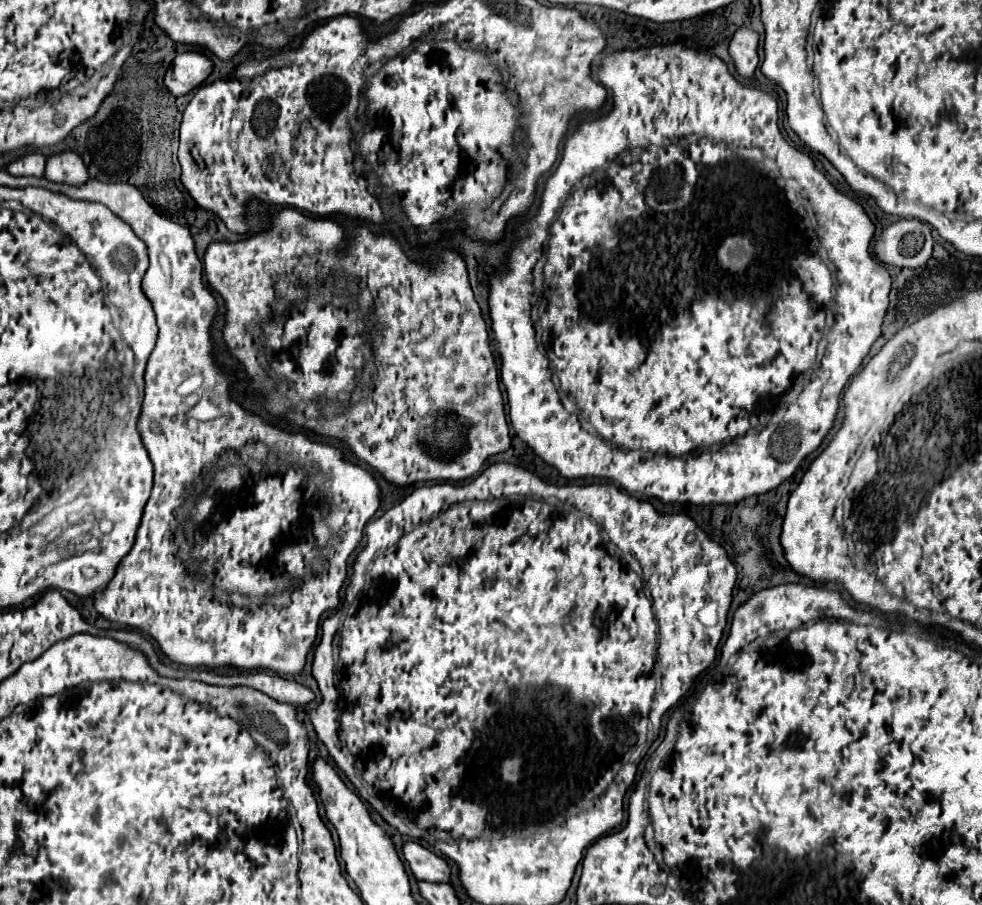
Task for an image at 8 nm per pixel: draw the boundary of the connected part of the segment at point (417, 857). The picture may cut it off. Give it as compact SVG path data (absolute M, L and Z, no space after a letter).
M404 843L404 857L410 863L410 869L418 881L430 883L450 883L450 867L446 859L428 851L420 843Z

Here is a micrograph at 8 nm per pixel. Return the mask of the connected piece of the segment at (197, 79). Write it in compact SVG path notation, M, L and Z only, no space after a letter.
M186 51L176 55L170 69L166 71L164 83L174 97L180 97L202 85L212 69L214 63L208 59L208 55L198 51Z

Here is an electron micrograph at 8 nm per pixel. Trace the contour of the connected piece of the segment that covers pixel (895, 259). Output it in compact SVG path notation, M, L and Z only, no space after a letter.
M900 219L886 227L876 239L874 255L884 265L920 267L932 255L930 227L918 219Z

